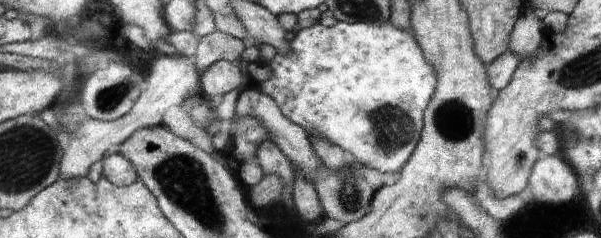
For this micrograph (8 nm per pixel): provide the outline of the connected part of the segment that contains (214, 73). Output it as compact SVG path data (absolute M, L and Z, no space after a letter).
M217 61L200 75L200 93L206 98L223 96L243 82L239 62Z

